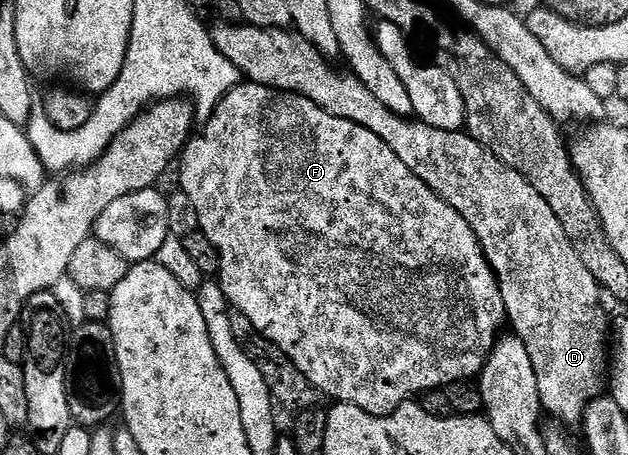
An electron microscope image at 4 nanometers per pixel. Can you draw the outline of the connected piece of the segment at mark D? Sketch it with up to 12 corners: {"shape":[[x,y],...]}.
{"shape":[[211,29],[248,82],[373,131],[473,227],[544,410],[609,385],[600,282],[470,133],[397,116],[294,31]]}

